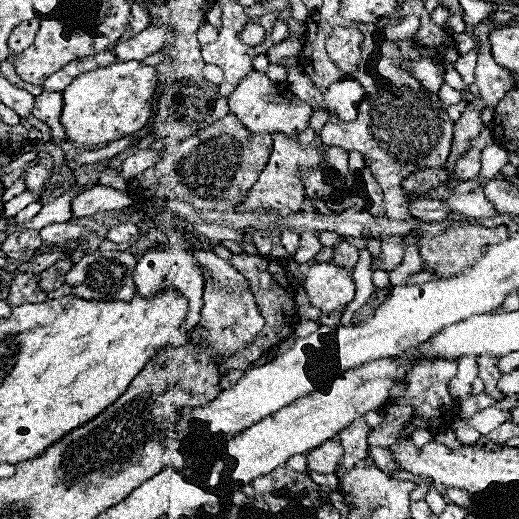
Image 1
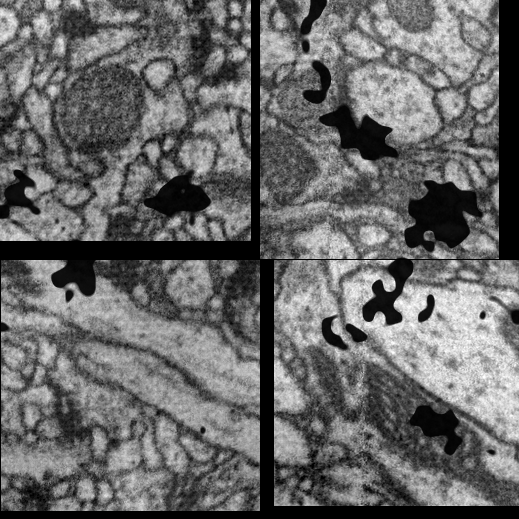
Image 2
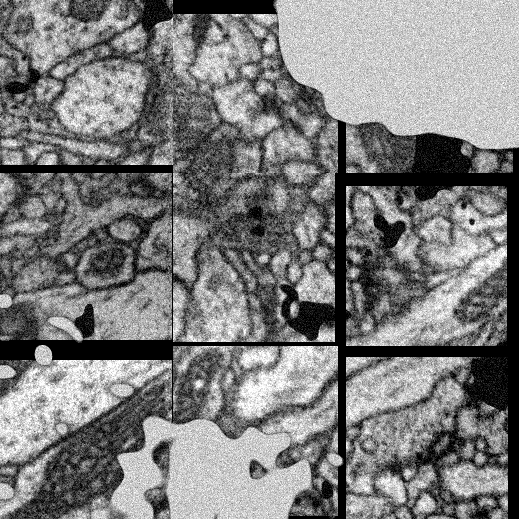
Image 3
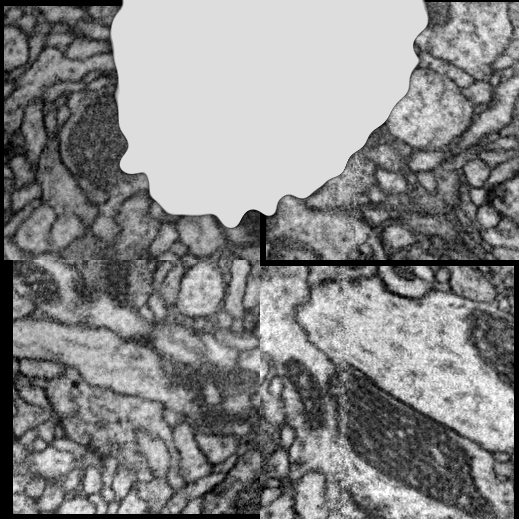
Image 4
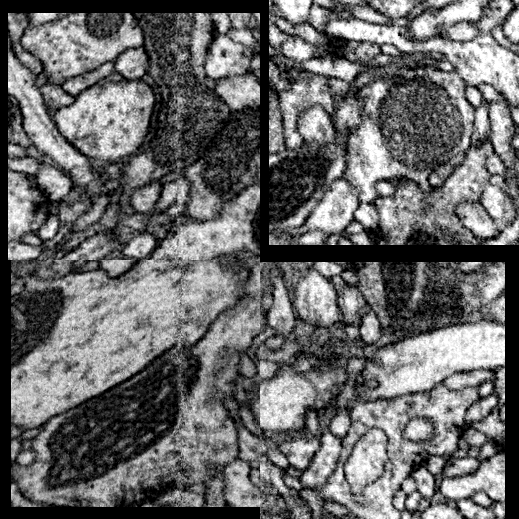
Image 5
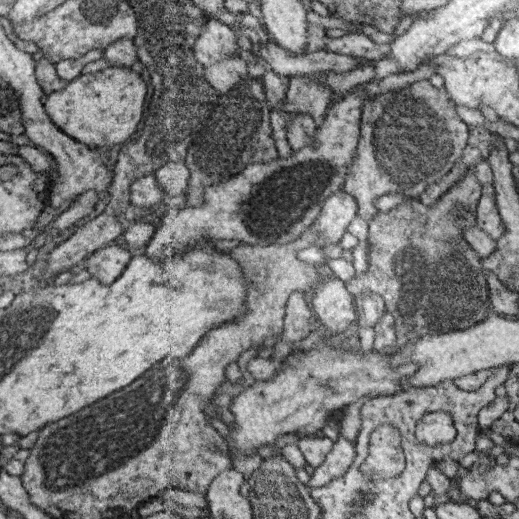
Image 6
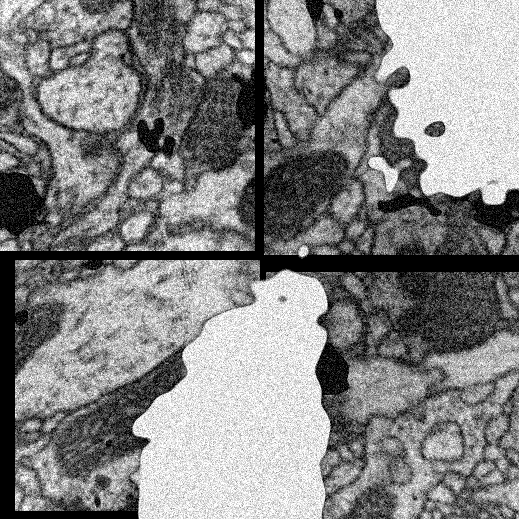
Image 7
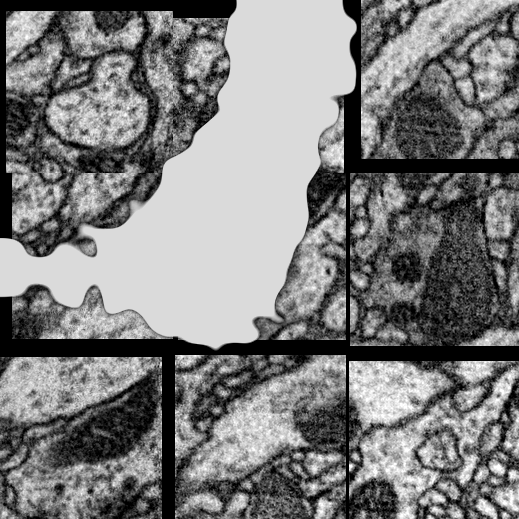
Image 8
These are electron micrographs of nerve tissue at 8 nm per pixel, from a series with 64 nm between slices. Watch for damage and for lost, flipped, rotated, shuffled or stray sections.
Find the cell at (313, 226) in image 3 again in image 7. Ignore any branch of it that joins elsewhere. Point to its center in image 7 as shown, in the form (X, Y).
(344, 207)

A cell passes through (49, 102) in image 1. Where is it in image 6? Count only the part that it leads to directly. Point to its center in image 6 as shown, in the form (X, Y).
(46, 74)

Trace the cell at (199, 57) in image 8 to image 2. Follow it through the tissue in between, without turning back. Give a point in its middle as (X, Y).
(267, 49)

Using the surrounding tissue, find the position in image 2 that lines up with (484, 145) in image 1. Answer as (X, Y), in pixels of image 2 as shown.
(25, 126)

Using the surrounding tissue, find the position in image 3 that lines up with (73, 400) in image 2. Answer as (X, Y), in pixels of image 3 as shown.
(435, 419)

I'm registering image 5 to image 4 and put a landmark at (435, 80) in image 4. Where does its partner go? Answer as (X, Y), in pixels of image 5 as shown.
(96, 91)

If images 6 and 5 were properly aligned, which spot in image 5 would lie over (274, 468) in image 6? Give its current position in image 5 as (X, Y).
(260, 470)

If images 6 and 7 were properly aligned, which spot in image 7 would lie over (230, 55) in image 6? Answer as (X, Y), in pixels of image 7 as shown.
(225, 46)

